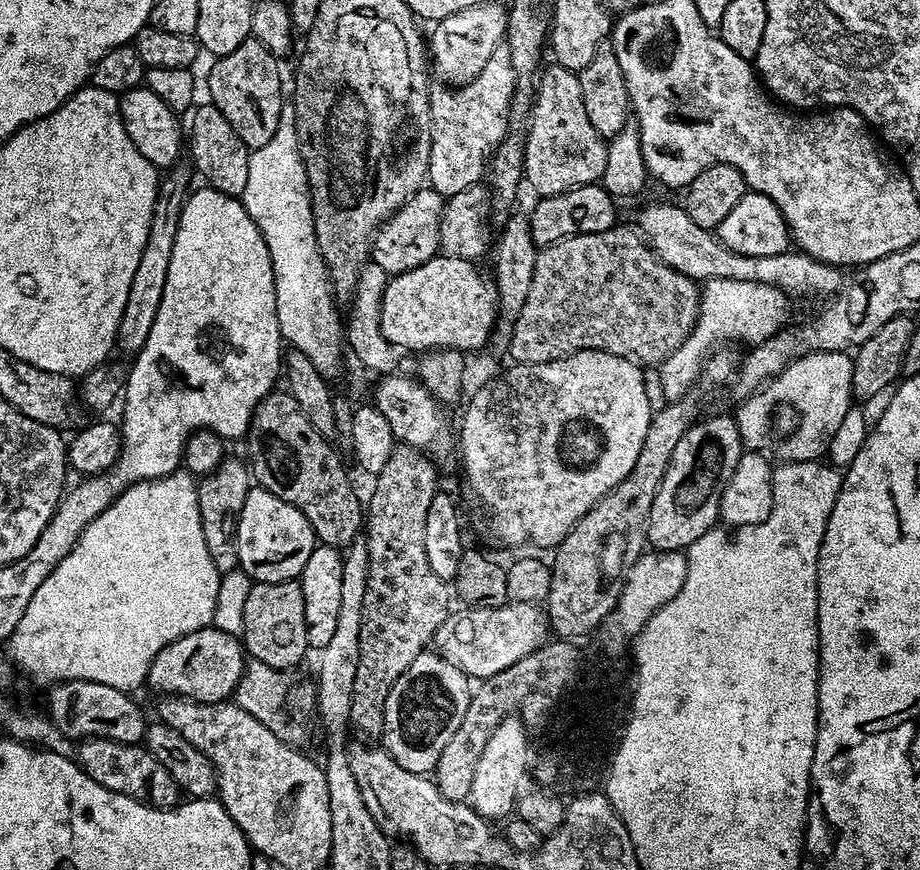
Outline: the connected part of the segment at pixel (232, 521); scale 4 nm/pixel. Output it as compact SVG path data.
M224 459L214 472L199 481L196 490L198 510L202 518L202 538L206 538L210 562L214 562L214 566L221 574L236 570L240 563L236 531L238 518L242 514L242 506L246 502L246 494L250 487L250 468L243 459L241 460Z

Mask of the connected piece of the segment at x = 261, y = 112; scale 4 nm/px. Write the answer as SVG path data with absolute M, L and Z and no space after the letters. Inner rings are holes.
M250 38L242 42L238 50L230 50L230 54L219 57L215 63L208 72L208 92L212 95L209 96L210 103L226 114L226 122L234 126L238 138L246 142L248 149L266 145L278 128L285 100L280 94L281 61L260 40Z

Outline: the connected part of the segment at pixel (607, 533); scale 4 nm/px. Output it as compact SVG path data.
M696 386L682 398L665 403L665 408L653 415L650 430L646 430L634 470L630 470L610 494L602 497L574 525L564 541L556 545L556 557L550 560L552 577L546 611L551 631L557 637L576 638L572 636L584 636L599 629L616 608L618 598L624 593L630 566L634 566L649 547L650 510L654 498L658 498L658 486L662 486L662 478L666 478L674 446L678 446L678 438L682 438L685 430L696 423L703 404L704 396Z

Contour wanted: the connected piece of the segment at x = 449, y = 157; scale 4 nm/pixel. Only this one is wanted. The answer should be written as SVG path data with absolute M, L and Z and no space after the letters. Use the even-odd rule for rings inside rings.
M503 43L494 54L490 54L486 66L482 66L482 74L478 74L474 82L453 88L439 86L431 89L432 129L426 180L439 196L453 196L458 194L458 190L466 190L466 186L474 186L485 179L488 161L508 132L508 111L515 85L510 50L507 43Z

